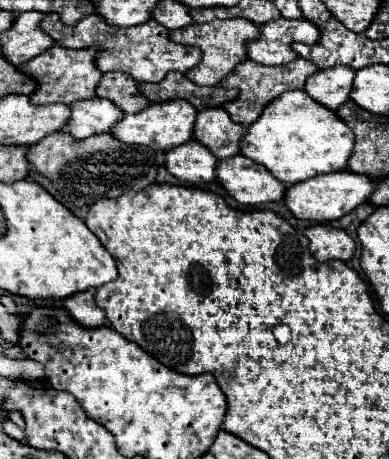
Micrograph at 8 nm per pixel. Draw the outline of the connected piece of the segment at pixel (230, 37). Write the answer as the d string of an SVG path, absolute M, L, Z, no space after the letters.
M230 18L230 20L214 20L208 24L188 24L184 28L176 28L168 32L172 42L198 46L202 50L202 60L198 66L186 72L186 78L196 82L198 86L216 86L224 76L228 76L238 62L246 60L246 44L258 38L258 26L244 18Z

